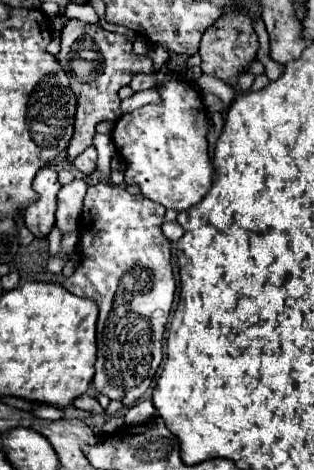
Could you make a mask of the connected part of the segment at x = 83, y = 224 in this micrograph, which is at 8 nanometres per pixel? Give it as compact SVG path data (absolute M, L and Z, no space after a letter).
M108 181L108 185L96 183L88 187L84 209L80 215L80 265L64 281L64 287L80 297L94 297L100 307L98 317L98 361L94 387L98 393L104 393L110 399L118 399L124 405L134 405L144 391L150 387L160 363L162 363L162 339L164 325L168 323L168 315L174 301L174 275L172 275L172 257L170 257L170 241L162 235L160 225L164 223L166 209L160 203L146 199L144 195L130 195L124 187L116 187Z

